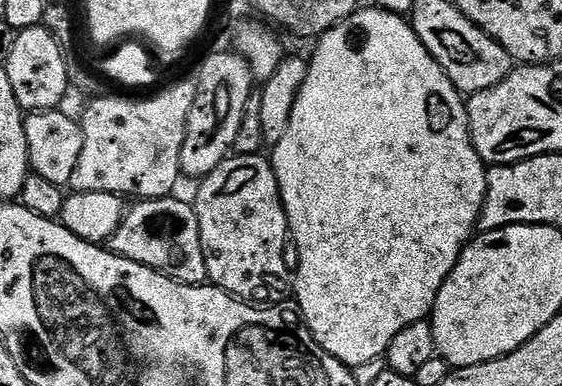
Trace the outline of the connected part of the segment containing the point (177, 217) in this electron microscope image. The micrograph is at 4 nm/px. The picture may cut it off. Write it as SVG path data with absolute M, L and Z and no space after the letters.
M176 196L158 197L156 199L141 199L137 205L126 212L121 220L121 226L115 231L115 235L109 238L107 245L114 253L118 253L123 259L131 259L135 263L143 263L151 267L157 273L167 275L173 281L179 281L183 285L206 284L209 272L203 255L203 243L199 231L199 219L197 210L192 204L185 201L176 201Z

